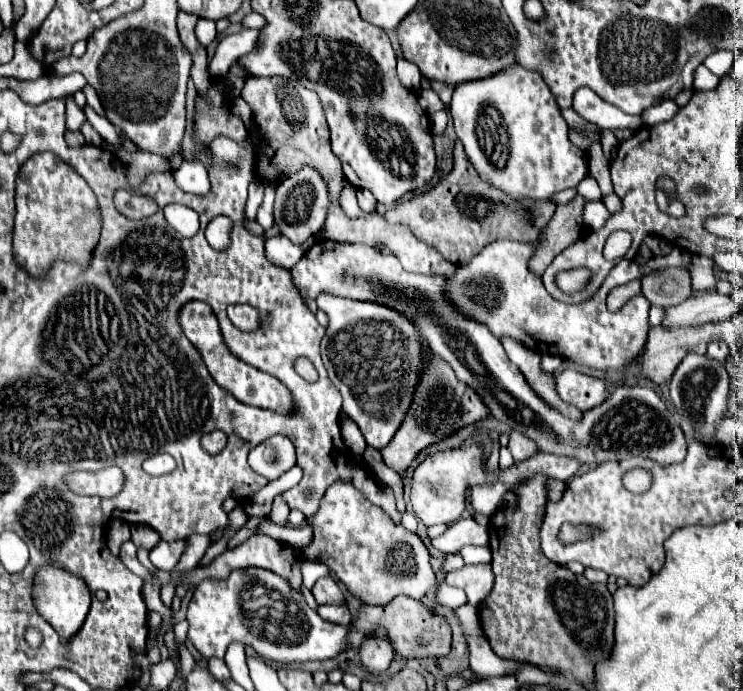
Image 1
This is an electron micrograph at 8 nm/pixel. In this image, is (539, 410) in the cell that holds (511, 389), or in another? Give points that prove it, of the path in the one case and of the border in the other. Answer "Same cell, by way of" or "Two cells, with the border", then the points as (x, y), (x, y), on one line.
Same cell, by way of (527, 398)

